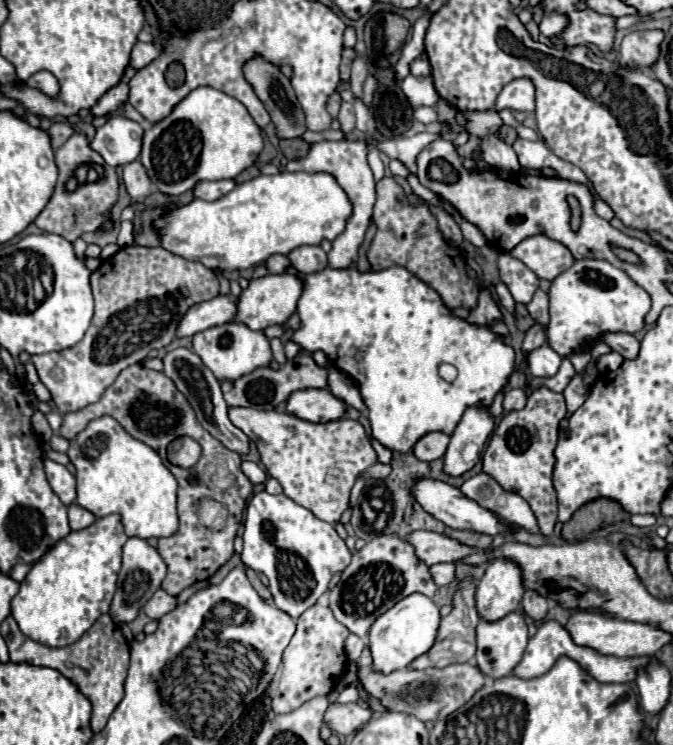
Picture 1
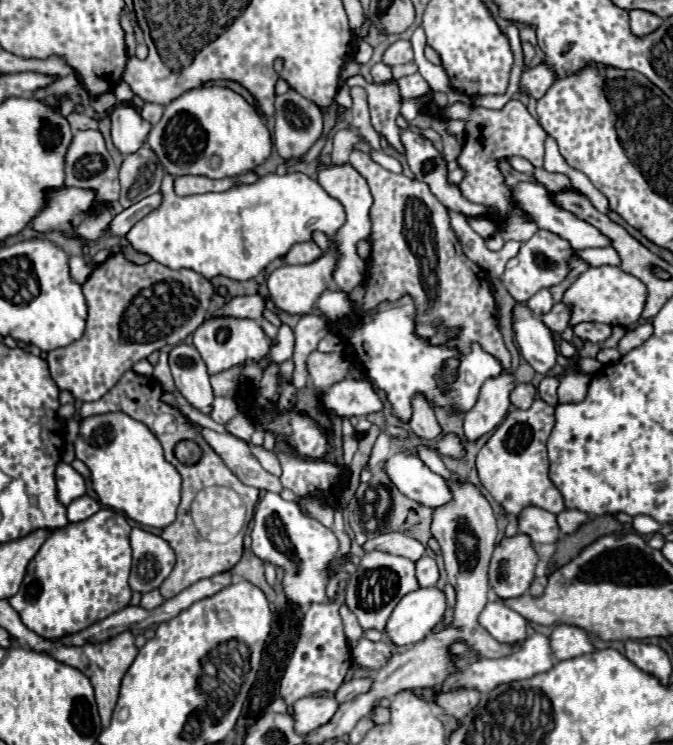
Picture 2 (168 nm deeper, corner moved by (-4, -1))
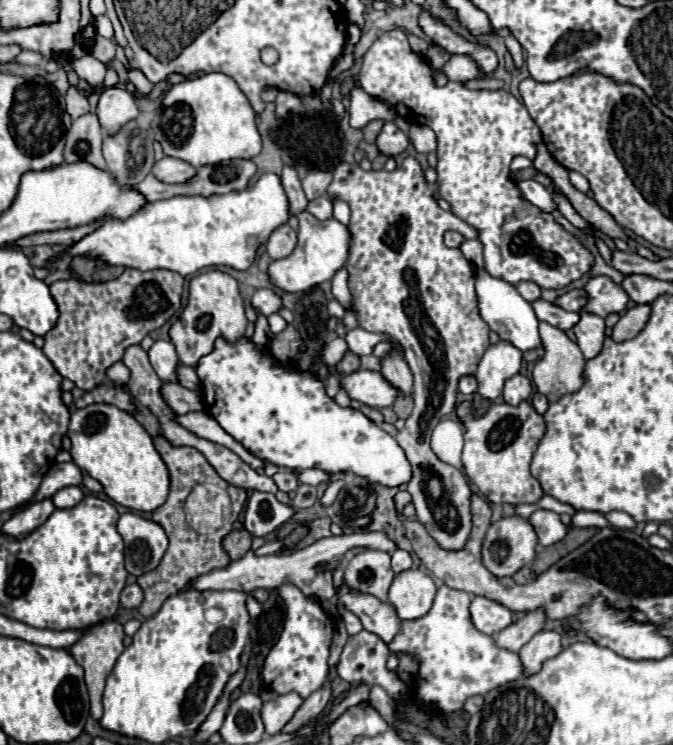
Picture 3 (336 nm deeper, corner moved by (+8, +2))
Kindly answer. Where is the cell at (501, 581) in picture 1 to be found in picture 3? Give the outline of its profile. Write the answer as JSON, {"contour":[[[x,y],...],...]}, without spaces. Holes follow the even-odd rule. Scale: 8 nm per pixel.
{"contour":[[[518,516],[500,518],[484,538],[482,564],[498,578],[514,576],[536,556],[536,534],[528,520]]]}

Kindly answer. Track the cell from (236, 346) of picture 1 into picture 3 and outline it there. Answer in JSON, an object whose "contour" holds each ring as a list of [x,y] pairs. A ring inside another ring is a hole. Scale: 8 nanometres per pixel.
{"contour":[[[208,270],[190,280],[188,304],[182,310],[180,318],[170,328],[170,340],[176,346],[178,358],[184,366],[196,368],[198,360],[212,352],[216,338],[236,342],[244,336],[248,320],[244,316],[244,302],[238,292],[238,284],[230,274],[220,270]]]}

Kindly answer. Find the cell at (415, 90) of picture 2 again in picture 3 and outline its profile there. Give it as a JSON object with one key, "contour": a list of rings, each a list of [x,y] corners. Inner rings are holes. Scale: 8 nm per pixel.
{"contour":[[[390,30],[390,32],[386,32],[386,34],[382,34],[382,36],[368,48],[368,52],[364,54],[364,60],[362,60],[360,86],[362,86],[370,96],[374,96],[374,98],[378,98],[378,100],[384,100],[384,102],[392,104],[394,110],[396,110],[396,114],[402,116],[404,120],[416,122],[416,124],[426,124],[426,126],[430,126],[430,128],[436,132],[436,138],[438,138],[438,150],[436,150],[436,152],[438,152],[438,182],[440,182],[440,188],[438,188],[438,190],[440,190],[440,196],[452,206],[452,212],[454,212],[458,218],[462,218],[464,222],[468,222],[468,224],[472,224],[474,228],[480,230],[480,240],[482,240],[482,244],[484,244],[486,272],[488,272],[490,276],[500,278],[500,280],[506,280],[506,282],[510,282],[510,284],[518,284],[518,282],[530,280],[530,282],[536,282],[540,288],[564,288],[566,284],[570,284],[572,280],[578,280],[584,272],[590,270],[590,266],[592,266],[592,254],[590,254],[574,236],[570,236],[568,232],[564,232],[562,226],[554,220],[552,214],[544,214],[544,212],[540,212],[536,206],[532,206],[532,204],[528,204],[526,200],[522,200],[522,198],[520,198],[518,186],[516,186],[516,184],[512,182],[512,178],[508,176],[508,166],[510,166],[512,158],[521,155],[533,161],[537,152],[536,144],[542,142],[540,128],[538,128],[538,126],[534,124],[534,120],[530,118],[526,106],[524,106],[522,102],[518,102],[510,92],[504,92],[504,90],[494,90],[494,92],[490,92],[490,90],[468,90],[468,88],[464,88],[464,86],[458,84],[458,82],[448,82],[446,86],[438,88],[438,86],[434,84],[432,70],[430,70],[428,62],[426,62],[422,56],[418,56],[418,54],[412,52],[412,48],[410,48],[410,44],[408,44],[408,38],[406,38],[406,34],[404,34],[402,30]]]}

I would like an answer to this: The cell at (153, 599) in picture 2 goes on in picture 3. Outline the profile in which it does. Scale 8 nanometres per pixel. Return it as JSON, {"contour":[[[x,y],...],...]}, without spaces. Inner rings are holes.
{"contour":[[[138,584],[126,586],[126,588],[122,590],[122,594],[120,594],[120,604],[122,604],[124,608],[128,608],[128,610],[138,608],[138,606],[142,604],[142,600],[144,600],[144,592],[142,592],[142,588],[140,588]]]}

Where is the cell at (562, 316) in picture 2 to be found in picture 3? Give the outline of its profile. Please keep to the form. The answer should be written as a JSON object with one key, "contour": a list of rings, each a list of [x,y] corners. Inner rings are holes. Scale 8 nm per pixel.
{"contour":[[[570,290],[570,292],[562,294],[562,296],[558,296],[554,304],[564,308],[564,310],[578,312],[586,304],[586,294],[584,294],[584,290]]]}

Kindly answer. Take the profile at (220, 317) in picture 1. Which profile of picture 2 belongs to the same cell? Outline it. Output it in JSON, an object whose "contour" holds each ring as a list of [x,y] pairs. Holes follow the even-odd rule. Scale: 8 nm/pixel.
{"contour":[[[248,295],[248,297],[234,297],[224,303],[214,315],[228,315],[228,317],[248,317],[248,319],[262,319],[266,309],[264,295]]]}

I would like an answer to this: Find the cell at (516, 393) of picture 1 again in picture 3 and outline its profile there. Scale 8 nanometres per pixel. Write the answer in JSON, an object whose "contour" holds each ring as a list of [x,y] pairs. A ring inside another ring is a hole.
{"contour":[[[516,374],[516,376],[512,376],[510,380],[506,380],[506,384],[504,384],[504,400],[508,402],[508,404],[512,404],[512,406],[518,406],[522,400],[528,400],[530,398],[530,394],[532,394],[532,384],[530,384],[530,380],[526,378],[526,376],[522,376],[522,374]]]}

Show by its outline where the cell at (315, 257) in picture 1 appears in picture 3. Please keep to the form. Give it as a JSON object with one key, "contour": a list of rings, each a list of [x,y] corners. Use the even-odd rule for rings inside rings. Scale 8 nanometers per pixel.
{"contour":[[[284,224],[284,226],[276,228],[276,230],[270,234],[270,238],[268,238],[268,242],[266,242],[266,252],[268,252],[274,260],[286,258],[286,256],[290,256],[290,254],[294,252],[296,240],[298,240],[296,232],[294,232],[288,224]]]}

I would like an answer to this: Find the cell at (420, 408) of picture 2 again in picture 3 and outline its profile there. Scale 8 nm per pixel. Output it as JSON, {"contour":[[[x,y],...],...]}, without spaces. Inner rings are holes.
{"contour":[[[392,352],[382,360],[382,374],[402,396],[412,394],[412,372],[400,352]]]}

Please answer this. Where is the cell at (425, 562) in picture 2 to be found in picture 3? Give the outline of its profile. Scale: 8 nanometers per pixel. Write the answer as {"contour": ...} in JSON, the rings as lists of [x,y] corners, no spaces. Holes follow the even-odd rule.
{"contour":[[[396,550],[392,554],[392,570],[396,574],[400,574],[400,572],[410,570],[410,568],[412,568],[412,556],[406,550]]]}

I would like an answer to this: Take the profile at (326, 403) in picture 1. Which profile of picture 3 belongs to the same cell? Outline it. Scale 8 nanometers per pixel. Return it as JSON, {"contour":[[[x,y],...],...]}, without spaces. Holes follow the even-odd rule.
{"contour":[[[356,370],[352,374],[346,374],[340,378],[340,388],[346,390],[350,400],[358,400],[372,408],[386,408],[392,406],[392,402],[398,396],[398,390],[392,388],[382,374],[368,372],[368,370]]]}

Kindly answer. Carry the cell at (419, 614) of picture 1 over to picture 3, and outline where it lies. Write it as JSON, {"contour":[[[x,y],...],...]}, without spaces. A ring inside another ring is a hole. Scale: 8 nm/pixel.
{"contour":[[[412,568],[396,574],[388,592],[388,604],[394,606],[400,620],[416,620],[428,614],[434,596],[434,580],[422,568]]]}

